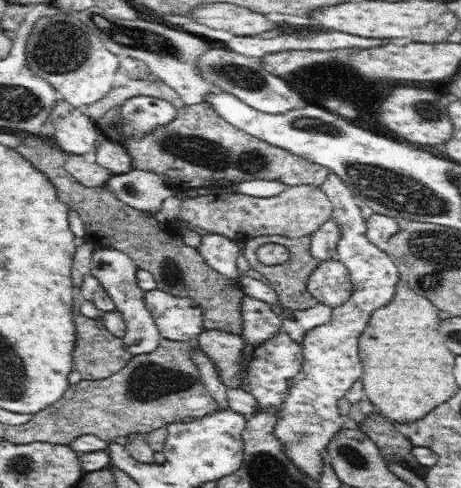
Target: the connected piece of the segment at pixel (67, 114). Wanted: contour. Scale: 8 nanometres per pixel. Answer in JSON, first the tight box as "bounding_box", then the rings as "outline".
{"bounding_box":[49,99,108,158],"outline":[[[64,99],[55,104],[49,120],[54,124],[56,146],[66,155],[89,155],[92,158],[97,147],[108,140],[94,120]]]}

